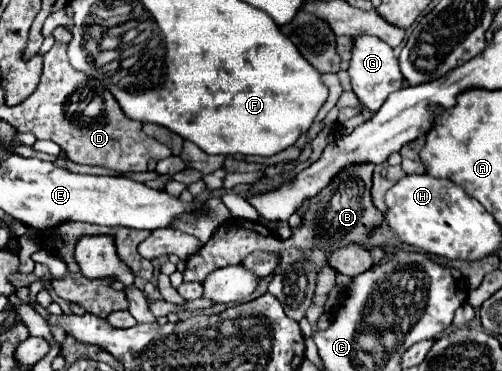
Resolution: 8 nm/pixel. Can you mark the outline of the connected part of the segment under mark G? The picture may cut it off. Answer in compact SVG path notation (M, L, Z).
M358 36L354 40L354 50L352 50L352 60L350 60L350 78L352 78L352 90L356 92L360 104L368 110L368 112L378 112L380 106L384 104L384 100L400 90L404 86L404 76L398 68L398 58L394 56L392 48L388 44L384 44L380 38L374 36Z

